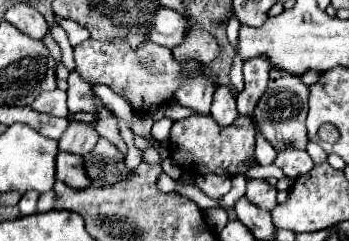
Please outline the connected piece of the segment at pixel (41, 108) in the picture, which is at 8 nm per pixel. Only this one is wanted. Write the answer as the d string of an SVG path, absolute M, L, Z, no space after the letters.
M53 89L47 93L39 93L39 97L31 103L31 107L39 113L55 115L55 117L67 117L67 95L61 93L61 89Z

